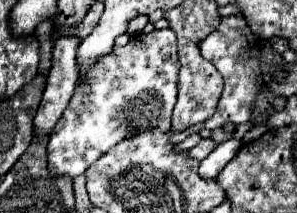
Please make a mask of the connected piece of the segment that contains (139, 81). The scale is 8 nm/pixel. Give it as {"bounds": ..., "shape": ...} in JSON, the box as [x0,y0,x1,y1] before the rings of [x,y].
{"bounds":[49,29,179,177],"shape":[[[171,29],[153,30],[139,37],[133,35],[123,47],[113,47],[109,55],[99,59],[85,75],[89,91],[77,87],[67,111],[55,125],[49,147],[49,173],[55,177],[77,177],[95,163],[101,153],[107,153],[115,143],[135,133],[159,127],[169,133],[171,113],[177,101],[179,57],[175,33]]]}

